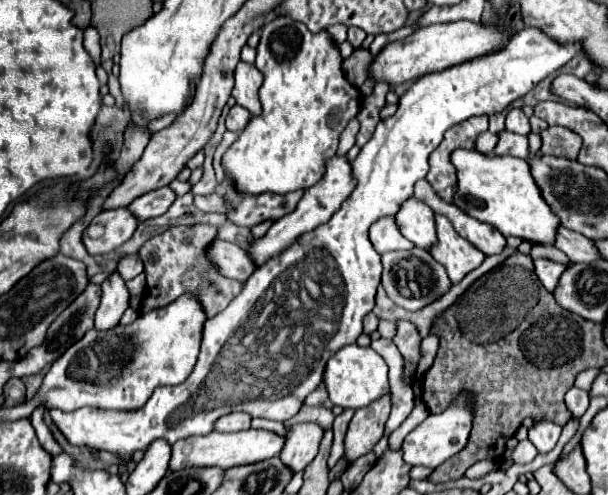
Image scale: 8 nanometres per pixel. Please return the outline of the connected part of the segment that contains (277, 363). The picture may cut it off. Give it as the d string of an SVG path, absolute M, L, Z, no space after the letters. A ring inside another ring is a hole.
M526 27L512 35L504 49L492 55L460 63L440 73L428 73L414 81L400 97L398 111L378 123L372 139L352 161L358 185L342 203L340 211L336 211L328 223L316 227L316 231L300 235L288 251L276 255L276 259L268 259L264 267L258 267L244 283L242 293L220 315L204 323L200 357L184 383L158 387L140 411L82 407L64 413L52 409L50 415L58 429L72 445L88 445L114 453L120 459L120 475L124 475L128 473L134 451L146 451L154 439L164 439L174 445L190 435L208 435L214 431L216 419L232 411L246 411L250 417L274 421L288 421L294 417L308 393L322 383L326 361L344 345L356 343L362 335L362 319L374 309L382 263L368 239L370 225L382 217L396 215L404 199L412 197L414 183L428 173L430 153L440 145L450 127L476 115L504 111L512 101L524 97L542 79L556 73L578 55L584 55L582 43L560 45L544 35L544 31ZM300 259L302 288L298 285L298 291L274 295L272 299L270 285L280 277L300 283ZM290 297L299 297L302 302L302 311L296 311L298 315L294 309L284 307L290 303ZM256 303L258 315L262 315L258 321L252 319L256 353L250 353L248 347L242 351L242 317L246 323Z

